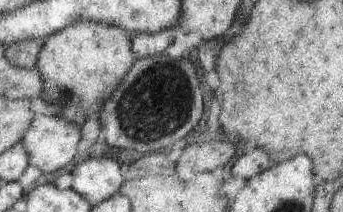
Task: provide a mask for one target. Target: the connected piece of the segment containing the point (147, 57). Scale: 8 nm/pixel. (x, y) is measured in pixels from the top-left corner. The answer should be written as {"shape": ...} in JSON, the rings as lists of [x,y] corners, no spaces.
{"shape":[[[169,26],[155,33],[132,35],[131,49],[135,56],[134,64],[113,90],[112,98],[106,99],[97,113],[101,126],[100,142],[106,142],[106,144],[116,146],[116,148],[136,150],[136,152],[145,155],[174,144],[176,140],[184,138],[198,124],[198,120],[204,112],[202,110],[204,96],[200,90],[198,74],[188,58],[176,60],[165,53],[168,45],[172,44],[175,34],[175,27]]]}

